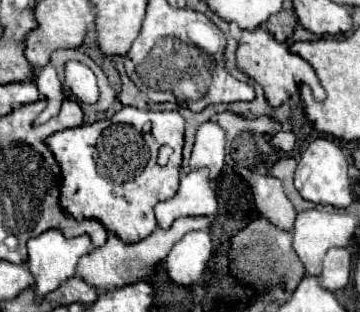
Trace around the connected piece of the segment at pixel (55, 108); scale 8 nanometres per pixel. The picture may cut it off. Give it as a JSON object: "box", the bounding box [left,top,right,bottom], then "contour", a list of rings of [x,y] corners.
{"box":[34,65,66,125],"contour":[[[46,65],[38,75],[36,75],[36,87],[40,91],[40,95],[48,101],[46,109],[34,119],[34,125],[40,125],[40,123],[46,123],[50,117],[56,117],[64,99],[66,99],[66,93],[64,93],[64,87],[56,75],[56,69],[52,65]]]}

